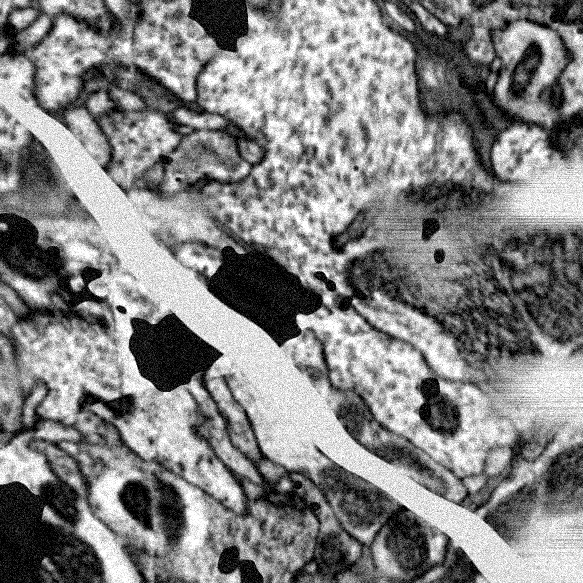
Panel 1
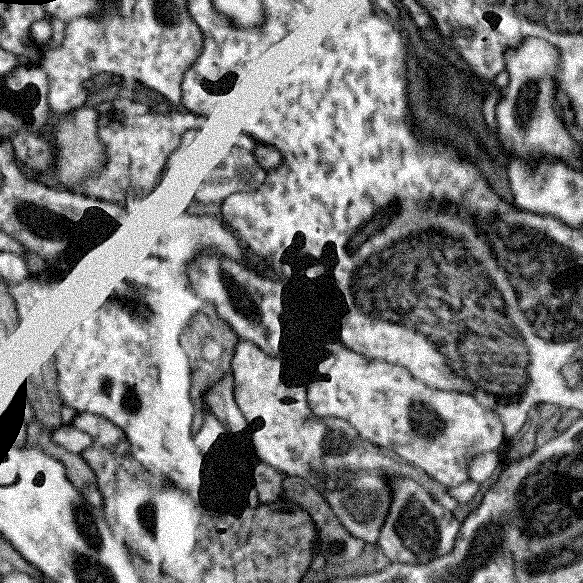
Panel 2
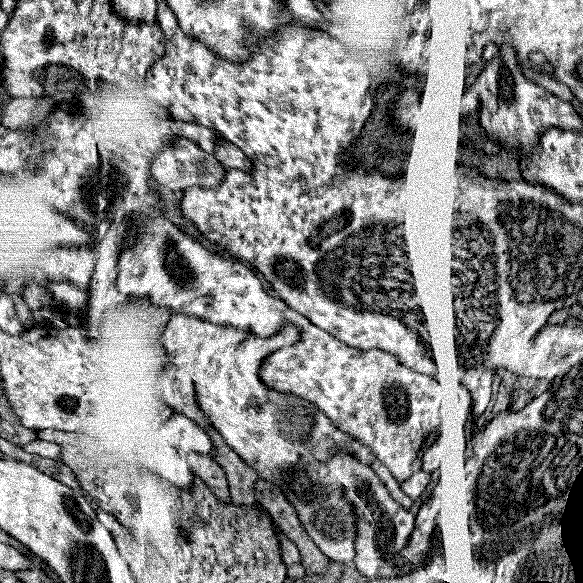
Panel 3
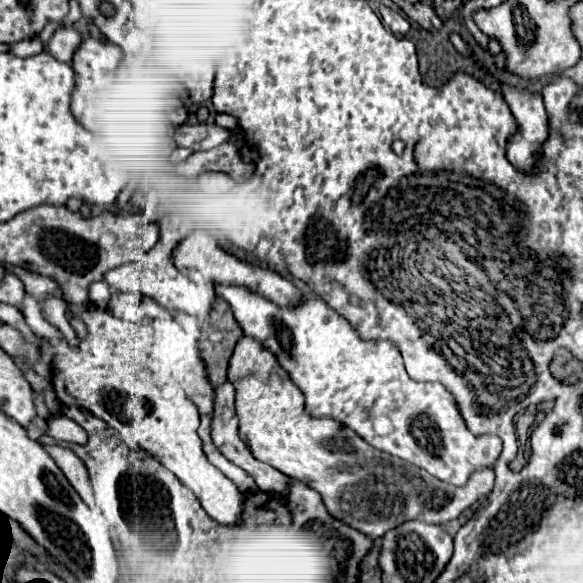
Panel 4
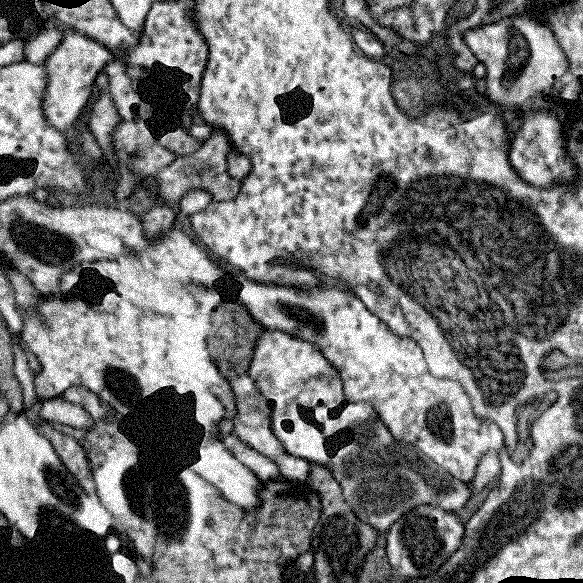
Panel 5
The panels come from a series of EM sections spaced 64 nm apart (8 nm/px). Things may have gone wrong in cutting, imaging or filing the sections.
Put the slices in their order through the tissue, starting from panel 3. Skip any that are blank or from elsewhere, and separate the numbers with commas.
3, 2, 1, 5, 4

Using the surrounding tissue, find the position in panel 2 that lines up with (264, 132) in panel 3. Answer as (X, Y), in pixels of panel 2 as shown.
(310, 124)

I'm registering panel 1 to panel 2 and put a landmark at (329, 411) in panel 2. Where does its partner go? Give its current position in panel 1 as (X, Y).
(344, 381)

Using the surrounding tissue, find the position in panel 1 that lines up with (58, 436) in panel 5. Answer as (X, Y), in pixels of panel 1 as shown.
(56, 451)

